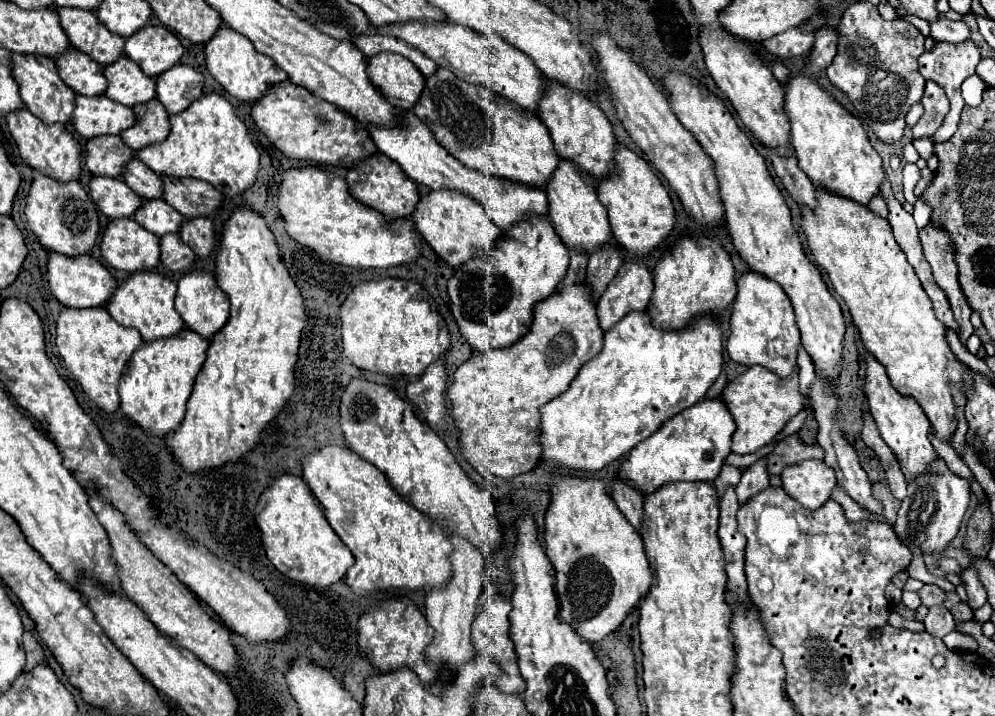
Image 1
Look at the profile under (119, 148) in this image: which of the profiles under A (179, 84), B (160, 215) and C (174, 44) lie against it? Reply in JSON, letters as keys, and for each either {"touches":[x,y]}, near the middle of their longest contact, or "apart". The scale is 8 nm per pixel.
{"A":"apart","B":"apart","C":"apart"}

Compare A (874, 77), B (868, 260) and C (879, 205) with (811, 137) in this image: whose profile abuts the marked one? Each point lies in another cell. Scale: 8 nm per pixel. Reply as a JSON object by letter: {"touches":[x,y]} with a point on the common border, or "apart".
{"A":{"touches":[859,118]},"B":{"touches":[841,194]},"C":{"touches":[872,197]}}

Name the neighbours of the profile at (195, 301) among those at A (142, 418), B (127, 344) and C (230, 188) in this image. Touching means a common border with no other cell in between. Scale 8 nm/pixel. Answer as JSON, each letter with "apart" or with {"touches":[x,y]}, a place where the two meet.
{"A":{"touches":[197,332]},"B":"apart","C":"apart"}

